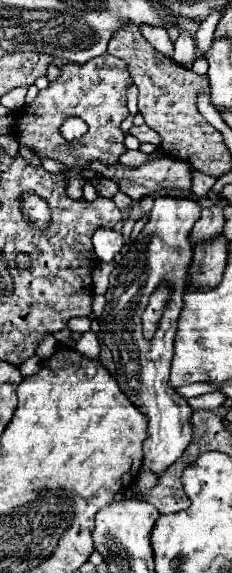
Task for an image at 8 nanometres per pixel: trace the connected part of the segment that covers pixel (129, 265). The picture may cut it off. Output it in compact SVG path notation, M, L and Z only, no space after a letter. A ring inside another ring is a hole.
M155 197L149 221L137 235L137 241L131 243L127 255L117 261L117 269L113 269L109 275L109 289L105 293L107 305L103 309L103 315L99 317L99 325L105 335L105 345L111 349L117 367L115 377L119 389L147 417L149 437L143 447L145 457L141 469L153 471L157 475L161 475L171 463L175 463L191 441L189 419L193 411L189 409L187 401L179 397L177 391L169 385L169 367L173 359L177 317L183 307L183 285L193 259L193 245L189 241L189 233L199 215L201 207L193 199ZM163 279L169 279L173 283L173 293L169 301L171 305L167 305L153 341L145 341L141 331L141 313L147 307L149 295Z

